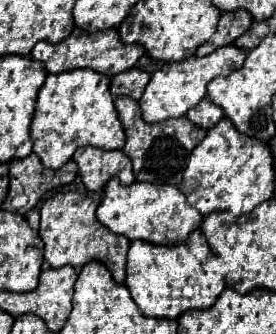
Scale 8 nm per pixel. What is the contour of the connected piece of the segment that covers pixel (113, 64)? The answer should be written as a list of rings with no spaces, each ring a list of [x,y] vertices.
[[[73,30],[69,38],[65,38],[59,44],[51,44],[51,42],[37,42],[33,52],[31,52],[31,60],[43,62],[45,70],[49,74],[59,74],[59,72],[69,72],[75,68],[91,68],[99,74],[105,76],[115,76],[121,74],[129,68],[135,66],[135,62],[145,54],[145,50],[141,50],[141,46],[133,44],[133,46],[125,46],[119,38],[117,38],[117,30],[105,30],[105,32],[97,32],[97,34],[85,34],[83,30]]]

